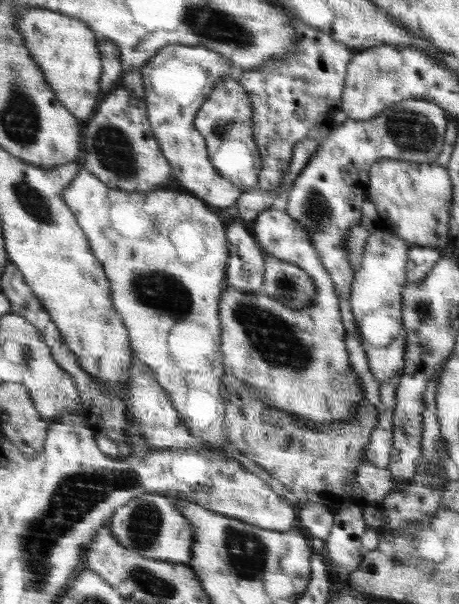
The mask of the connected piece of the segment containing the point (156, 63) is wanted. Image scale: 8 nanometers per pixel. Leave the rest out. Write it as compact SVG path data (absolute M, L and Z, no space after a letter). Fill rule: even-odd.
M181 44L166 45L140 69L145 81L144 101L149 109L150 126L170 163L172 175L185 191L219 209L237 205L243 189L223 178L209 161L205 139L195 129L194 119L206 97L219 81L230 75L230 70L234 70L232 61L223 54L207 46Z

